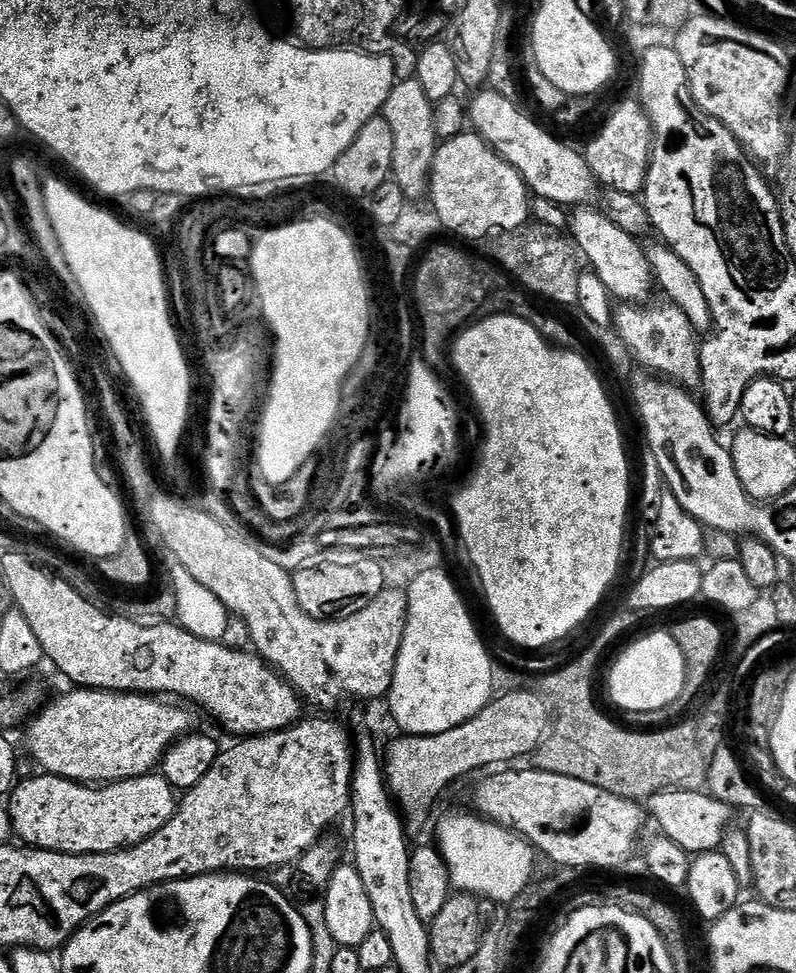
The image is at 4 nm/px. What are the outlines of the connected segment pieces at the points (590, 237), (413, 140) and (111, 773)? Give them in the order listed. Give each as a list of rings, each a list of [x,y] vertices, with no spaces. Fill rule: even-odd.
[[[580,206],[575,209],[576,212],[567,217],[566,232],[573,245],[578,249],[579,255],[588,259],[587,267],[596,273],[598,278],[602,278],[602,286],[606,286],[609,296],[620,302],[640,302],[654,292],[654,277],[652,268],[648,264],[648,255],[642,247],[641,241],[635,236],[626,234],[626,230],[618,230],[610,218],[606,218],[604,213],[599,210],[593,210],[588,206]]]
[[[415,78],[401,80],[392,88],[385,100],[381,115],[393,131],[392,180],[403,192],[407,201],[416,202],[426,194],[428,178],[431,175],[433,158],[438,141],[433,130],[433,105],[426,98]]]
[[[77,687],[72,691],[76,692],[58,697],[53,704],[52,701],[45,703],[27,725],[28,752],[50,776],[61,776],[89,786],[115,784],[117,780],[146,776],[159,765],[164,751],[175,740],[193,731],[193,709],[168,698],[146,696],[139,692],[98,692],[95,688]]]

